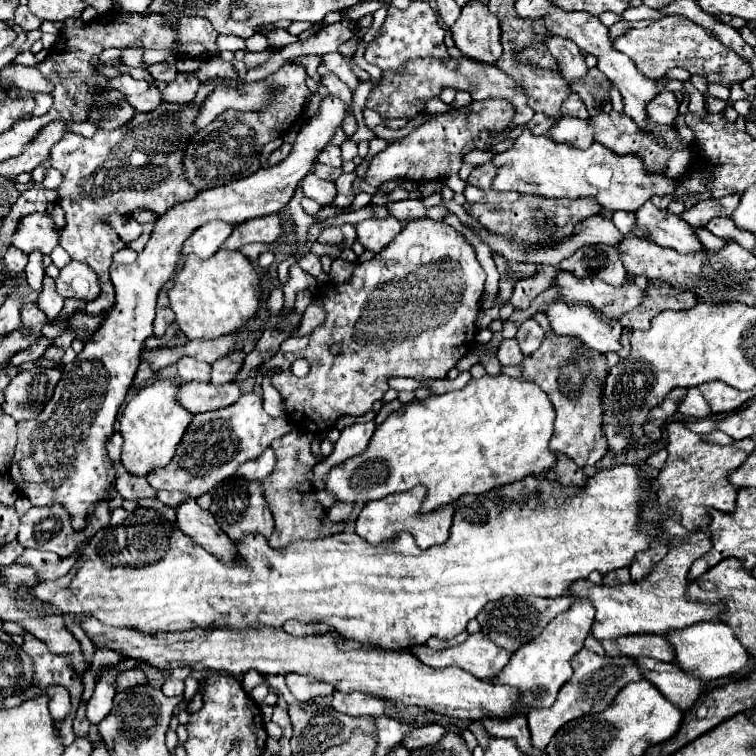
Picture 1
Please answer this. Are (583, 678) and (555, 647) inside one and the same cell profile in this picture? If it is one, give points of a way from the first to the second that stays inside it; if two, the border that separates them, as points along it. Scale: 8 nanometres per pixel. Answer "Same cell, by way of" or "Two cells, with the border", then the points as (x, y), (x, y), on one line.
Two cells, with the border (526, 711), (533, 708), (543, 709), (552, 707), (562, 685), (573, 675), (572, 657), (584, 648)

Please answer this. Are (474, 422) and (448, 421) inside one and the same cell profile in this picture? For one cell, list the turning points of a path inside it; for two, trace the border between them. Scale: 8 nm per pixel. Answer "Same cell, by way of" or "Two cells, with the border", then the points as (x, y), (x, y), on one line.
Same cell, by way of (461, 418)

